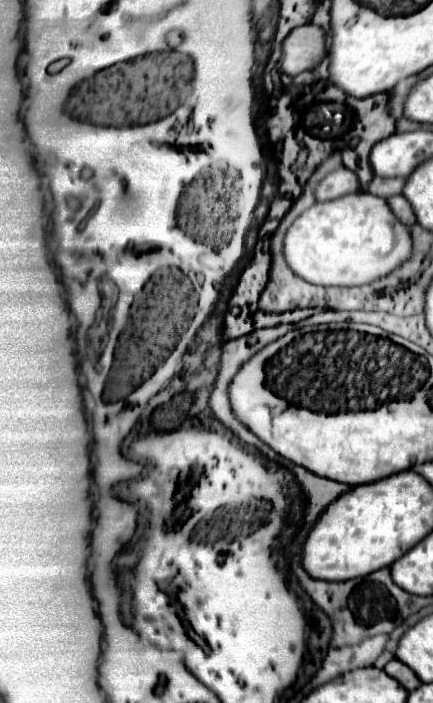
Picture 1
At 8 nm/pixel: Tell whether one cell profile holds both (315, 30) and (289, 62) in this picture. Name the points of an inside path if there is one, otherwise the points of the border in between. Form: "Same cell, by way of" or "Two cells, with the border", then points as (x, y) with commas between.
Same cell, by way of (304, 46)

